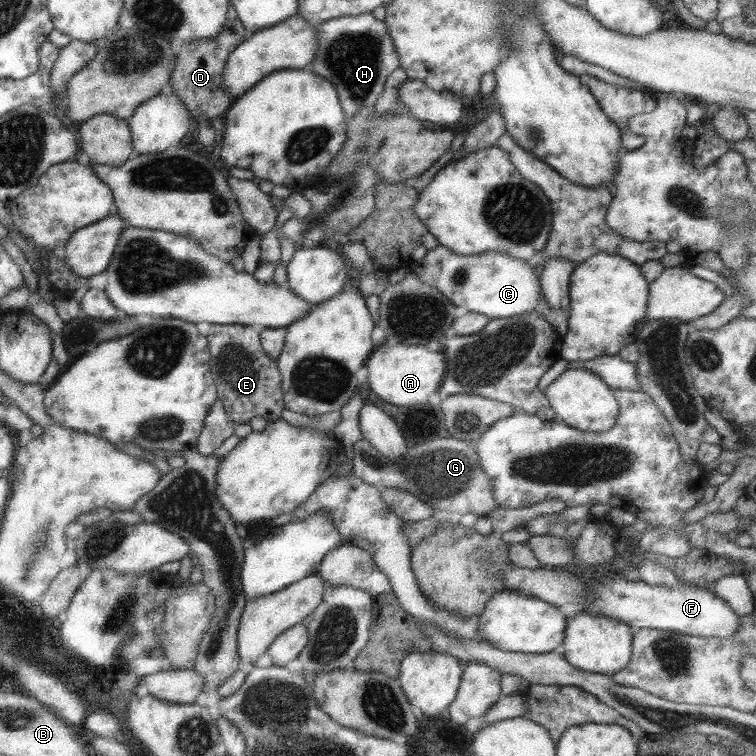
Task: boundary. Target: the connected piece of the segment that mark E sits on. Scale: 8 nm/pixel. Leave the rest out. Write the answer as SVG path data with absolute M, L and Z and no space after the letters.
M212 325L207 335L209 365L217 386L218 400L224 405L226 414L238 425L249 423L254 416L262 416L267 422L281 418L285 409L281 374L274 358L270 358L261 347L260 332L244 325Z

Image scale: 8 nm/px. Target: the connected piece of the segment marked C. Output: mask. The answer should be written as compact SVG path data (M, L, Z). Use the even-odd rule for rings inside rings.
M439 243L427 250L422 268L419 279L442 293L459 310L502 319L512 319L524 312L538 312L558 334L566 334L569 311L549 308L541 293L538 270L528 265L527 261L490 251L460 256Z

